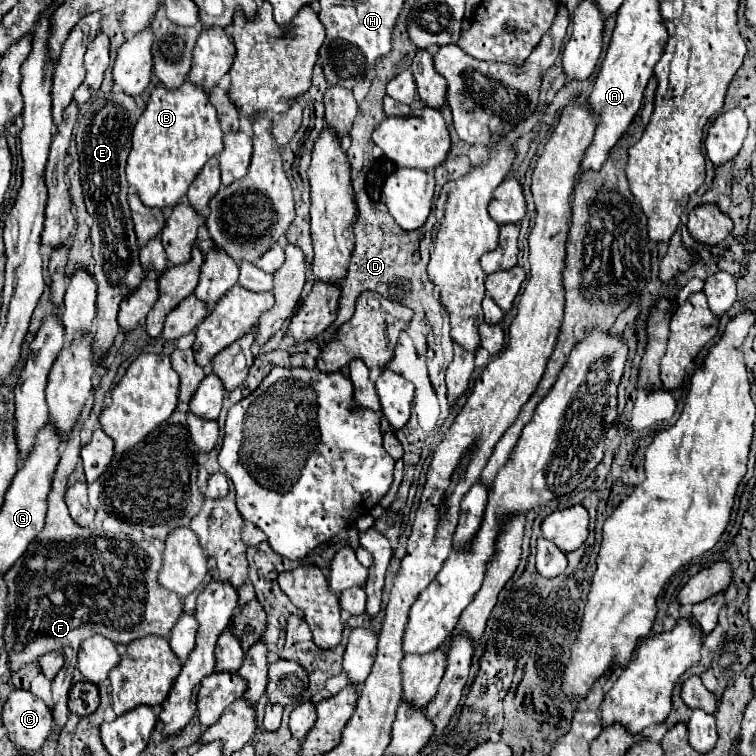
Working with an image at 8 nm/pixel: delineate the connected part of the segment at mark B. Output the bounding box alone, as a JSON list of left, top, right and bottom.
[127,82,223,210]

